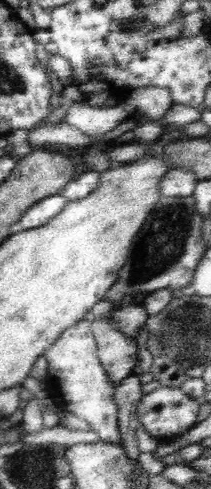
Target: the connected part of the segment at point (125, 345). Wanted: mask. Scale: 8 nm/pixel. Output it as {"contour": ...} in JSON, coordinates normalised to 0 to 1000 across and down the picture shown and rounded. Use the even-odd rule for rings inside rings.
{"contour":[[[474,652],[431,658],[431,673],[469,734],[521,779],[540,789],[569,787],[569,781],[588,781],[635,763],[635,748],[654,740],[645,697],[616,695],[607,685]]]}

